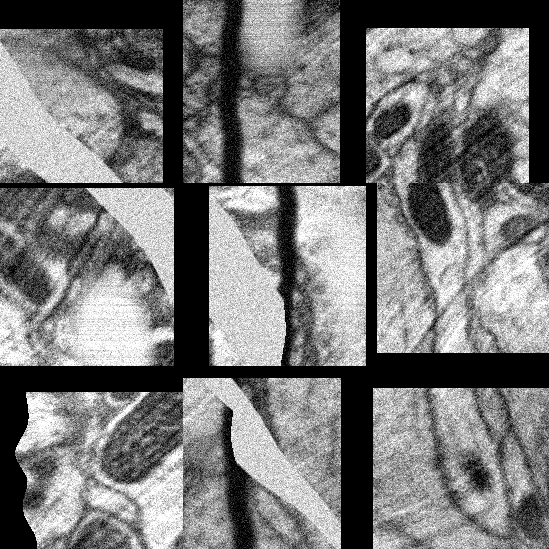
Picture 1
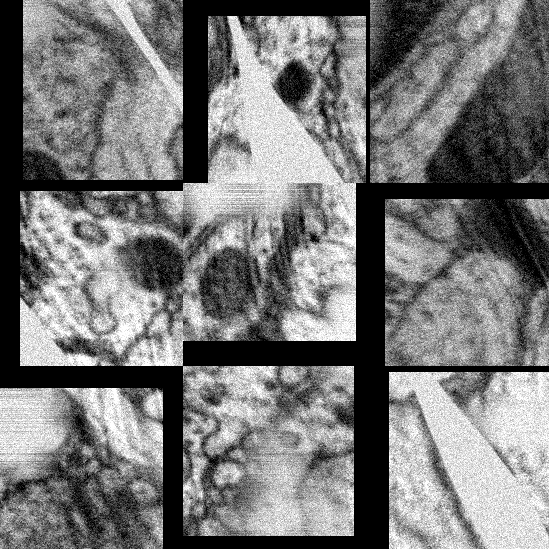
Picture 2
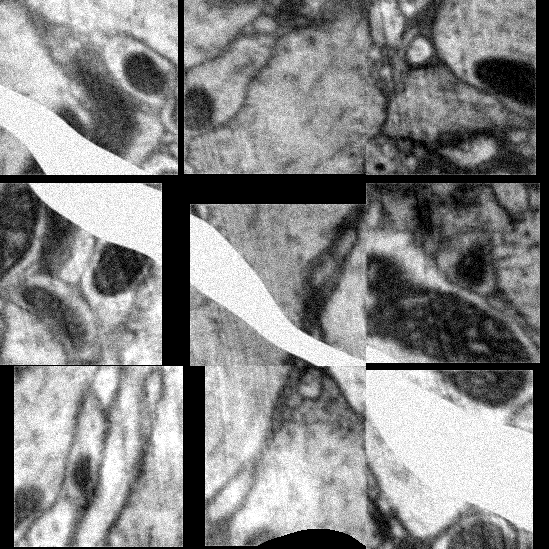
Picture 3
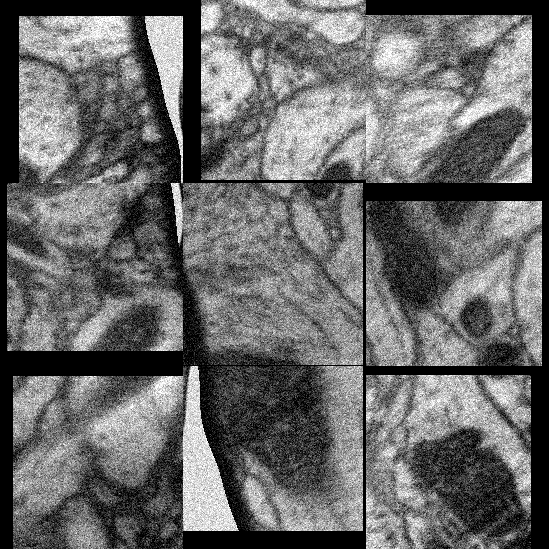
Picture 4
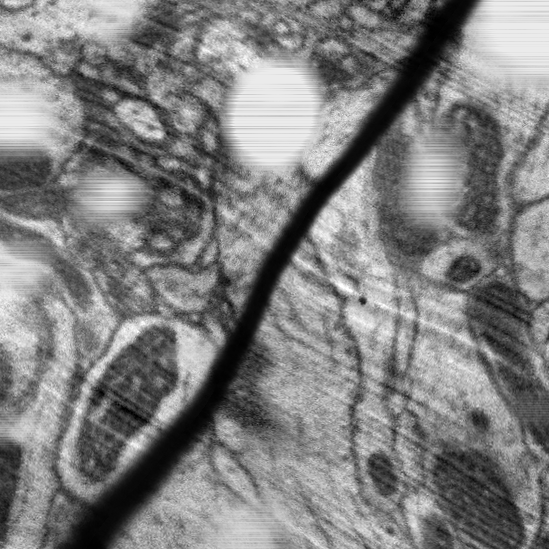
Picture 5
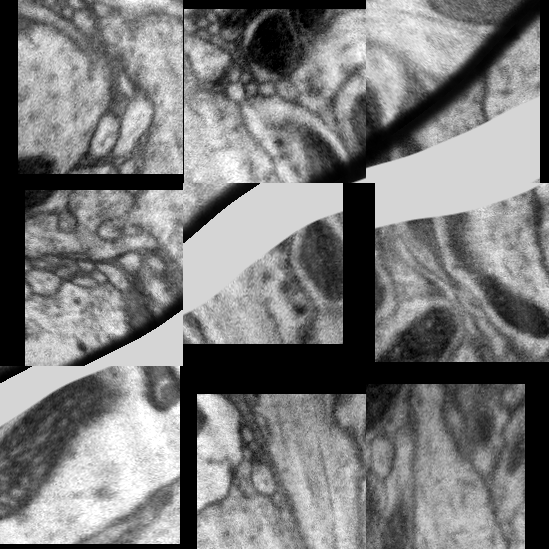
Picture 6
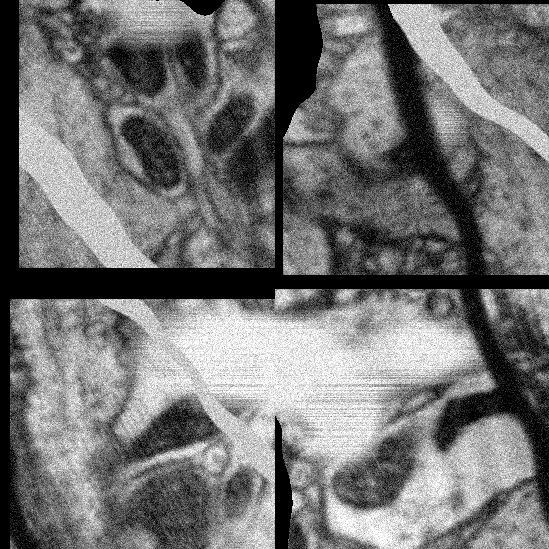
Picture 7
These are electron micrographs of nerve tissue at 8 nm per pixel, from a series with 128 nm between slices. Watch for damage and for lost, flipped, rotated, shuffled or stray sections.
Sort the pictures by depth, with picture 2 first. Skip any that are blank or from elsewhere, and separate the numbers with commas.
2, 4, 5, 1, 3, 6, 7

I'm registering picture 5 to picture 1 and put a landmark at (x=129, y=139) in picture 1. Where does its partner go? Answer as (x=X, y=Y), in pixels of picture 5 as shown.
(x=111, y=137)

